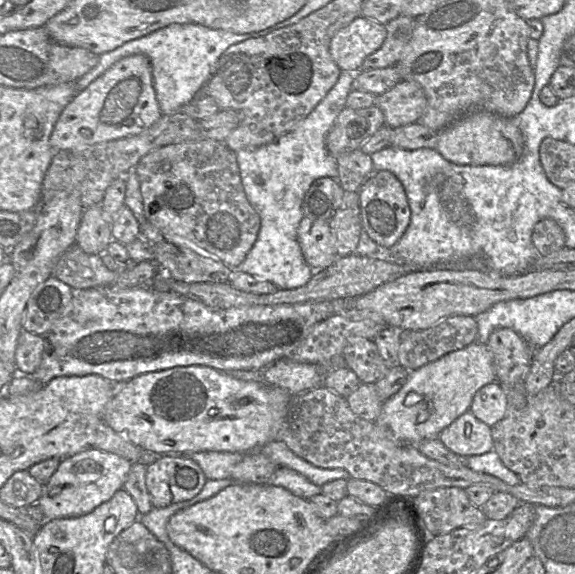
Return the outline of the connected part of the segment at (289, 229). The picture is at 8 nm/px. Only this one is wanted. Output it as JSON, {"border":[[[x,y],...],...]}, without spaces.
{"border":[[[341,70],[335,85],[329,90],[312,112],[293,129],[275,142],[255,148],[236,152],[241,183],[247,200],[260,216],[260,229],[257,239],[245,260],[235,269],[250,274],[258,279],[269,281],[279,289],[296,289],[305,285],[315,272],[306,262],[299,242],[297,229],[304,217],[302,202],[311,184],[322,177],[331,177],[338,181],[337,160],[327,150],[325,137],[336,118],[346,107],[346,100],[353,89],[355,74]]]}

